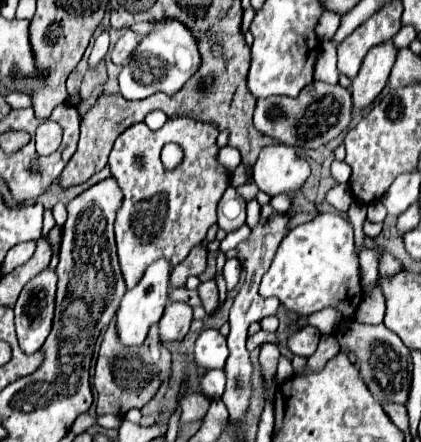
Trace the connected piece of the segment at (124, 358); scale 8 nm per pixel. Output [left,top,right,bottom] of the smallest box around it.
[94,320,170,416]

